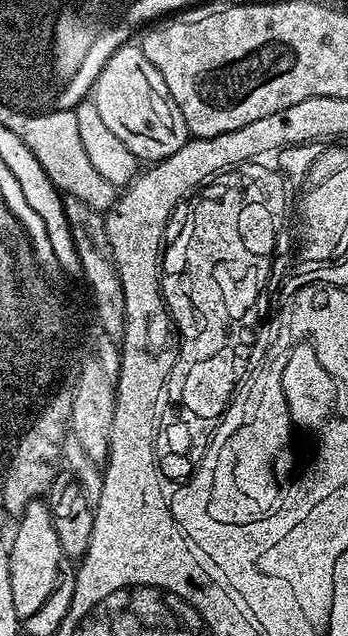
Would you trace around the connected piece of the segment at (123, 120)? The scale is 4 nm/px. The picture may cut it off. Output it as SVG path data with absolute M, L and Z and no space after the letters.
M126 44L110 57L92 87L90 98L106 126L137 160L155 163L169 158L190 140L186 121L169 96L166 79L146 59L139 44Z

